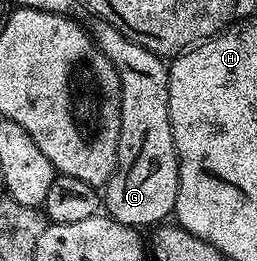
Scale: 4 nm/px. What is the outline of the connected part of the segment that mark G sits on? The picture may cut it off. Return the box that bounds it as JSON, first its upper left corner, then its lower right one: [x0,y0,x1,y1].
[94,22,180,229]

